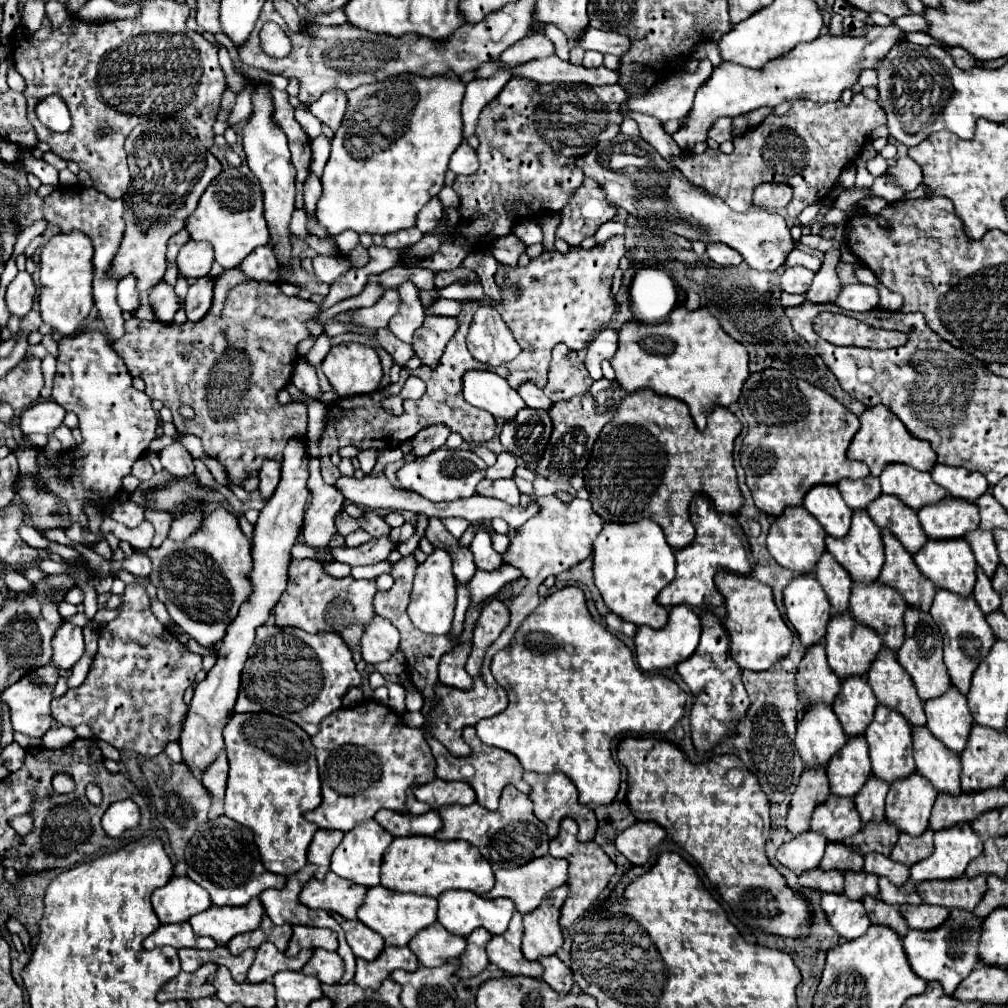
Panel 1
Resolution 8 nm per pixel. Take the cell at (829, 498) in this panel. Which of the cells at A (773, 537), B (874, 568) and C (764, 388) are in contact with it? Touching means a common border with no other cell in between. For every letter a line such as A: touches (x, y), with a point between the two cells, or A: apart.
A: touches (815, 518)
B: touches (846, 532)
C: touches (814, 486)

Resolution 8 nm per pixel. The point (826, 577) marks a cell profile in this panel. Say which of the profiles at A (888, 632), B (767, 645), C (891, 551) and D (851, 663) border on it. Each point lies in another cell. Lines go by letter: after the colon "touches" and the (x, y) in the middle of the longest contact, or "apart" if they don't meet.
A: touches (850, 594)
B: apart
C: apart
D: touches (841, 611)

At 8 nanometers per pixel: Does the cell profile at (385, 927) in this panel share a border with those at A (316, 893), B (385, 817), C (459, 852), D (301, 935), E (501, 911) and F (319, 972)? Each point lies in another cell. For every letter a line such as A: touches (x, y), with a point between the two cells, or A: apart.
A: touches (362, 904)
B: apart
C: touches (407, 892)
D: apart
E: touches (437, 909)
F: apart

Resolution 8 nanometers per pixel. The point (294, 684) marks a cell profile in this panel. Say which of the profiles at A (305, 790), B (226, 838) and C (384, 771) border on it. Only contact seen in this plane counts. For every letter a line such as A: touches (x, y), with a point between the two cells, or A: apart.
A: touches (277, 715)
B: apart
C: touches (322, 719)

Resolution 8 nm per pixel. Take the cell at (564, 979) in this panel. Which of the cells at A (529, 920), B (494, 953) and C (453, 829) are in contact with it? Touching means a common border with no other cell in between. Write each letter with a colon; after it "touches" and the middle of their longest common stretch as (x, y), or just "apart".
A: touches (546, 955)
B: touches (542, 967)
C: apart

